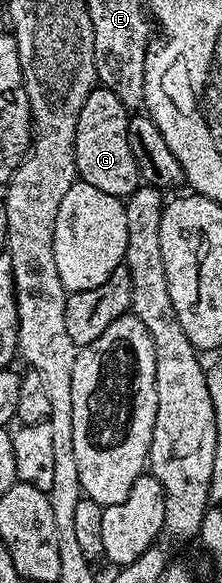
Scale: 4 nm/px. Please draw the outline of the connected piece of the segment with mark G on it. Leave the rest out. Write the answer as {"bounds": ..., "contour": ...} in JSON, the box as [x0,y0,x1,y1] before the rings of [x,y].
{"bounds":[75,84,141,200],"contour":[[[101,84],[89,92],[85,104],[81,104],[81,116],[77,116],[75,133],[75,172],[78,181],[91,184],[98,191],[107,192],[113,197],[126,200],[141,185],[137,160],[133,160],[133,148],[129,148],[129,124],[131,118],[125,104],[117,100],[112,90],[106,90]]]}

